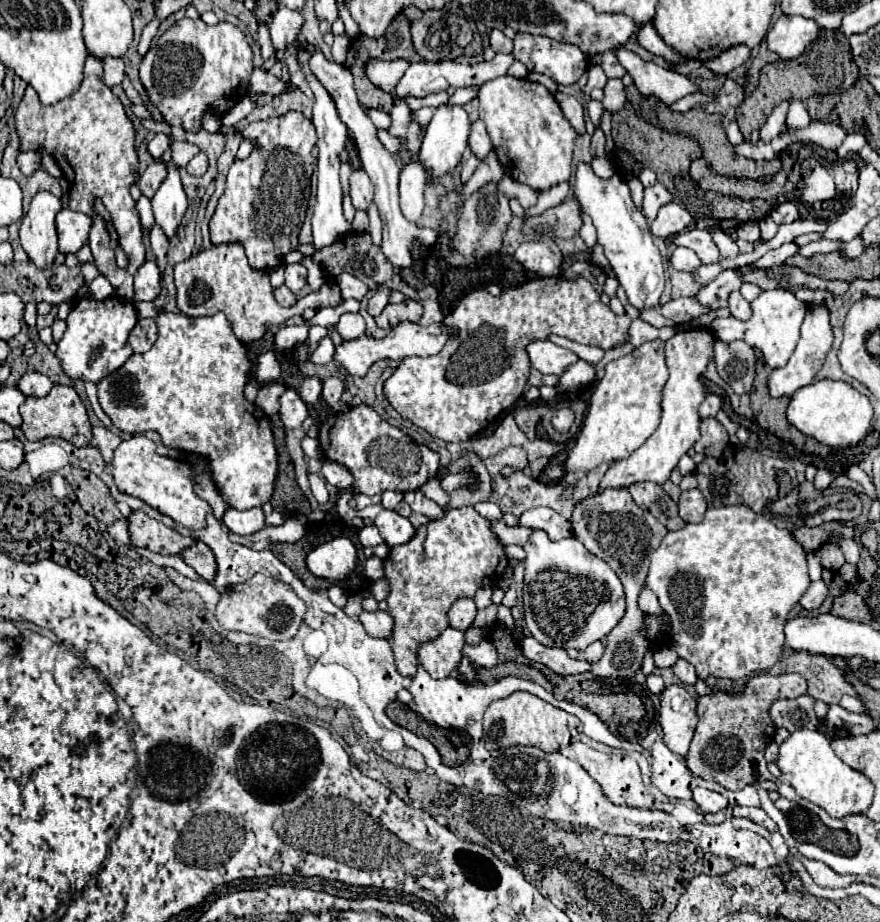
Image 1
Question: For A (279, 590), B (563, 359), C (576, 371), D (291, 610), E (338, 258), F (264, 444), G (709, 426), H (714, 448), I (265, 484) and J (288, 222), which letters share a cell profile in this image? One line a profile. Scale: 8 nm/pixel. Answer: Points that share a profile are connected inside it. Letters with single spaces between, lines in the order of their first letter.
A D
B
C
E
F I
G H
J

